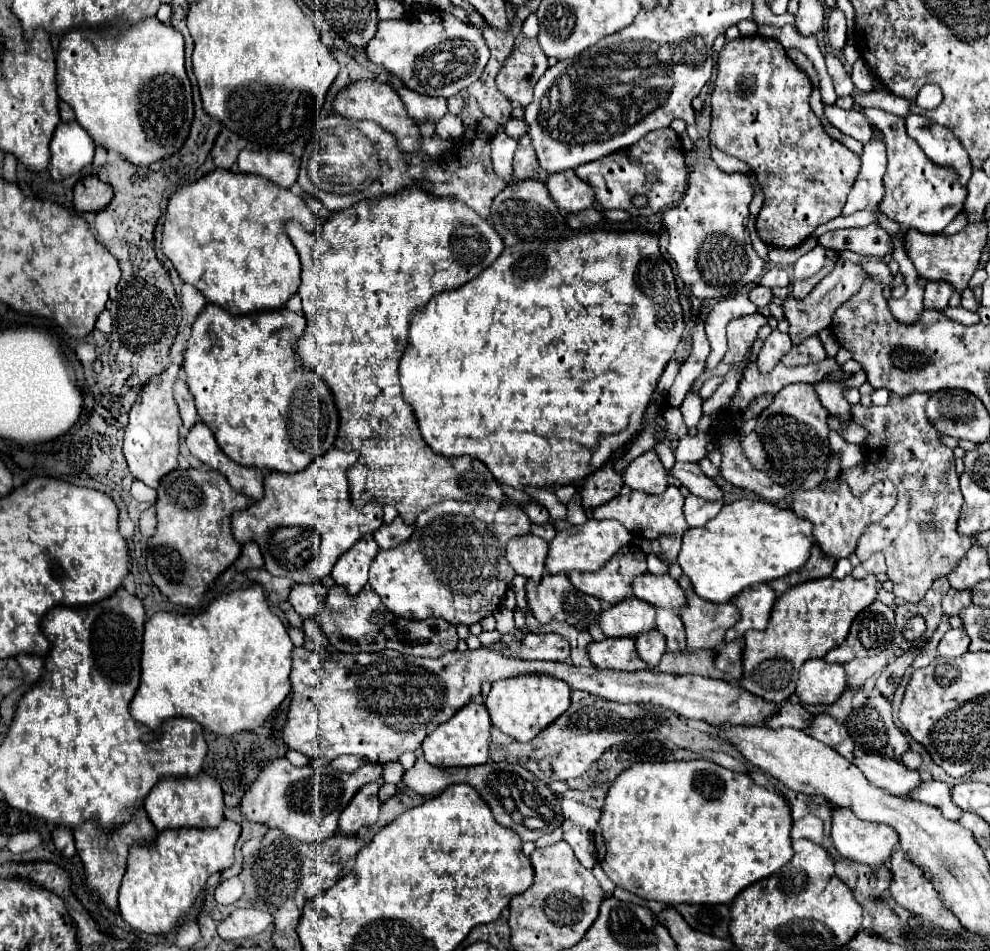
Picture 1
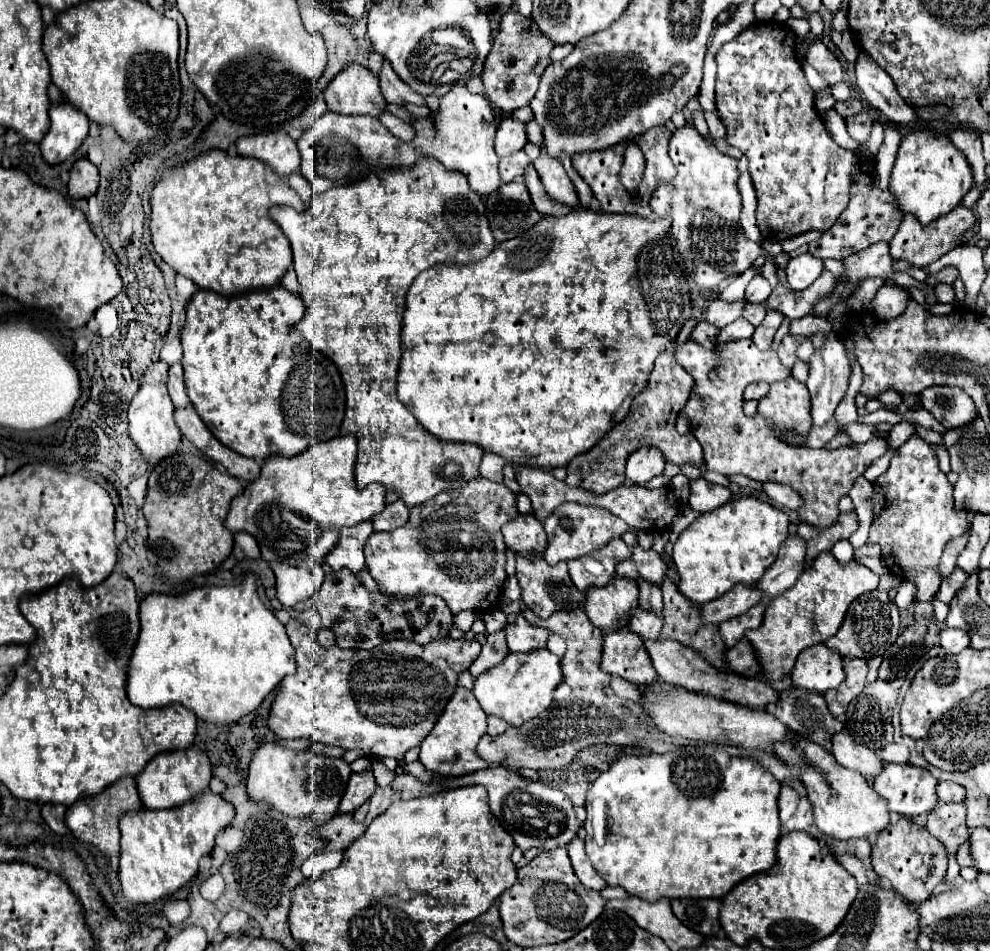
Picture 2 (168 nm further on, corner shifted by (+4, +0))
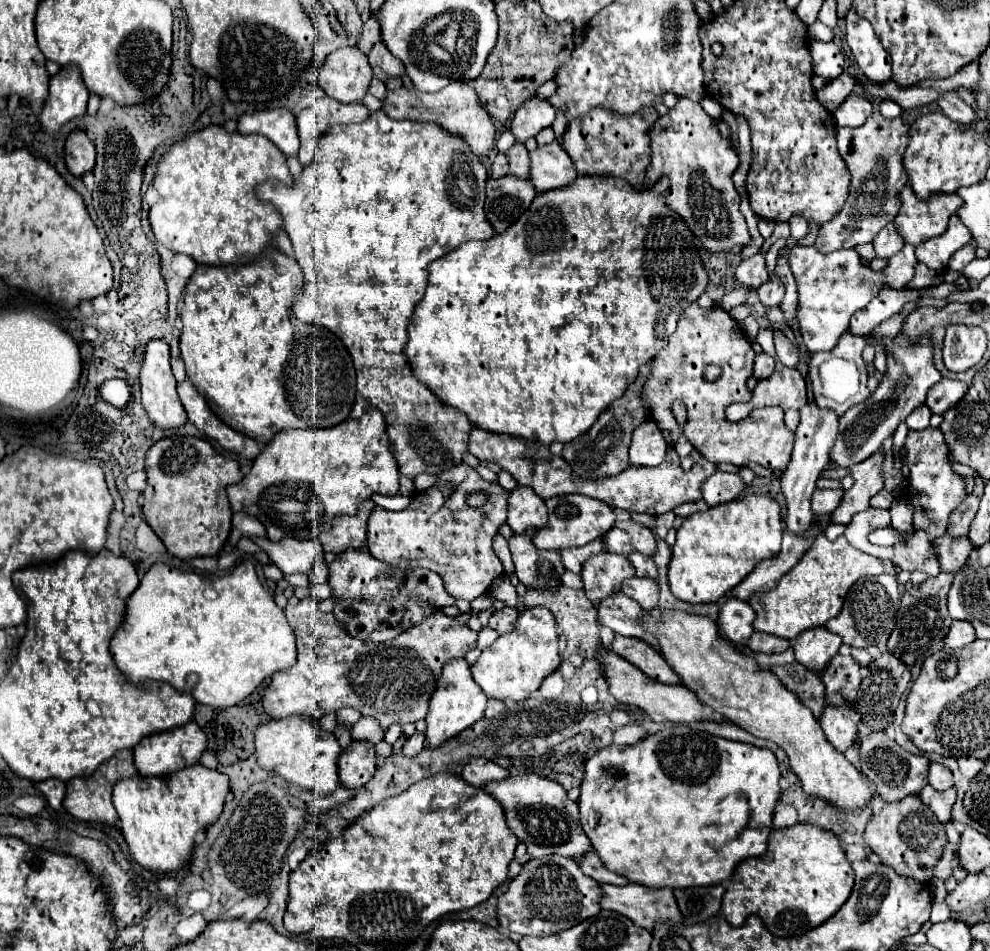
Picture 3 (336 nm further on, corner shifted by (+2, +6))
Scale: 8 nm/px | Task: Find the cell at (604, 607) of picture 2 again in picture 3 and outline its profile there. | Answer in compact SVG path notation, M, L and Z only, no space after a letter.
M608 551L590 557L582 569L584 591L594 605L618 593L622 583L630 577L634 577L634 569L628 557L616 557Z

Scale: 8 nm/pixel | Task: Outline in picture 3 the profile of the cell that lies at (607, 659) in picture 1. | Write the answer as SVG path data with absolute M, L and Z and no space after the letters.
M614 635L612 643L610 643L610 651L620 655L622 659L630 661L632 665L636 665L650 679L656 679L662 683L680 683L678 675L668 667L668 663L664 663L664 657L640 639Z

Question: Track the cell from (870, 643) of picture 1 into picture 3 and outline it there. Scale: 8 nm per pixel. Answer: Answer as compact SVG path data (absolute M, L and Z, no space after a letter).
M882 573L878 577L862 577L858 583L852 585L844 599L844 607L838 617L826 623L826 629L834 635L840 635L842 641L850 647L866 649L870 645L886 645L894 625L896 625L896 613L898 613L898 581L892 573Z

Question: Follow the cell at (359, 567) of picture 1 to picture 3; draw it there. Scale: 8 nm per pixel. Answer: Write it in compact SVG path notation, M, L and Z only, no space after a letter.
M370 499L360 505L358 513L352 517L336 517L334 529L328 535L320 537L322 549L326 553L344 553L346 549L364 549L368 533L368 517L374 511L376 503Z

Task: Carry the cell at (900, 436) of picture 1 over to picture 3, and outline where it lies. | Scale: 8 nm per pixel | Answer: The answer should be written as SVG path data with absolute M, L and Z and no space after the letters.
M928 427L922 431L908 431L906 437L906 463L910 475L906 477L906 487L902 491L904 497L914 507L914 531L924 531L930 541L930 555L938 557L936 553L936 539L946 533L950 513L966 499L966 485L960 475L956 475L950 467L948 447L944 445L944 437L940 429Z

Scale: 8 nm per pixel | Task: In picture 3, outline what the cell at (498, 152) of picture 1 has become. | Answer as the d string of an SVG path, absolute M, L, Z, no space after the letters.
M532 97L526 101L510 119L510 133L516 143L526 143L526 139L536 137L544 127L552 125L556 111L548 105L546 99Z

